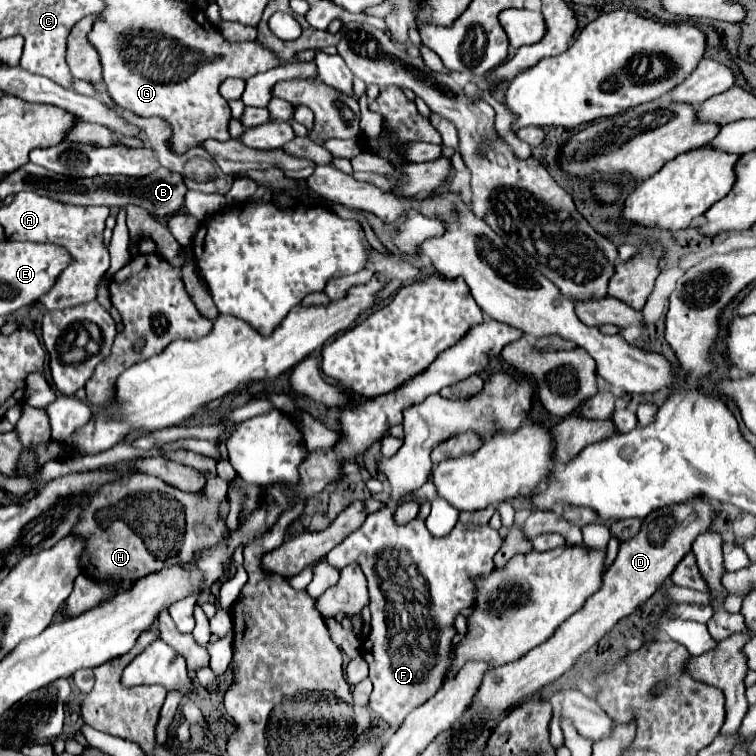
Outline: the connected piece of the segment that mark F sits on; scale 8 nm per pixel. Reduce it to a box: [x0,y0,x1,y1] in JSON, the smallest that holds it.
[330,508,502,728]

